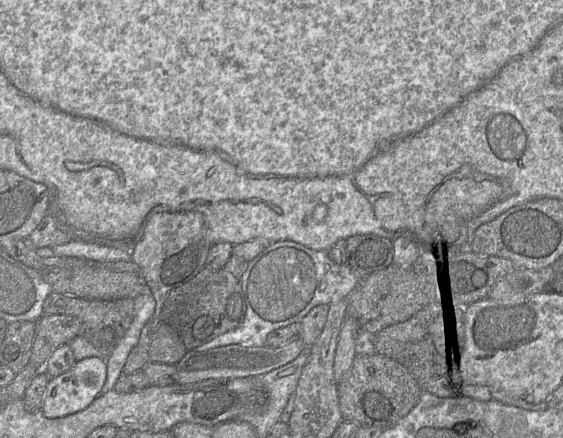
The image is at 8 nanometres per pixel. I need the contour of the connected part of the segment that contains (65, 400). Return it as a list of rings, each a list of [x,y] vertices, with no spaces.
[[[89,357],[76,361],[67,372],[49,379],[40,411],[47,418],[60,418],[82,411],[101,394],[106,380],[106,361],[102,357]]]

